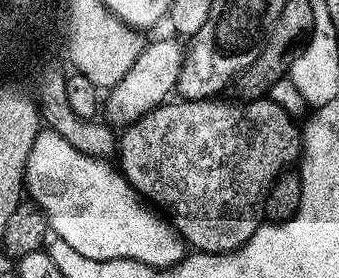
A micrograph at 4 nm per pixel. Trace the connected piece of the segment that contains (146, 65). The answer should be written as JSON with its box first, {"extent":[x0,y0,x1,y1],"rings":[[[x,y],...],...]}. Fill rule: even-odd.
{"extent":[103,38,185,126],"rings":[[[177,38],[172,39],[150,39],[134,65],[127,71],[126,76],[113,84],[114,88],[110,90],[109,97],[107,95],[104,97],[103,112],[110,116],[109,120],[114,125],[125,126],[132,121],[139,120],[151,109],[170,99],[171,93],[176,89],[177,79],[185,61],[185,48],[182,41]]]}

